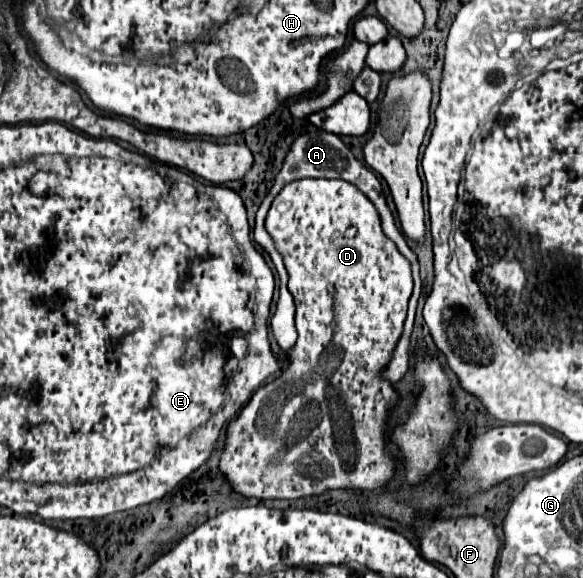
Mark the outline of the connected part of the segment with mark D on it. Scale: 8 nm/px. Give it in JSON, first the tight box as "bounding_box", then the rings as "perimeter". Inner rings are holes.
{"bounding_box":[220,180,412,500],"perimeter":[[[294,180],[288,182],[280,194],[274,198],[268,216],[266,216],[266,230],[276,242],[278,252],[284,258],[286,270],[290,274],[288,280],[288,290],[294,296],[296,304],[296,330],[298,330],[298,342],[290,350],[290,366],[288,370],[276,378],[274,382],[262,386],[256,390],[256,394],[250,398],[246,408],[240,412],[240,418],[232,420],[228,426],[228,436],[226,436],[226,450],[222,452],[220,458],[220,470],[232,484],[236,492],[248,498],[288,498],[296,500],[302,496],[314,496],[322,494],[326,488],[360,488],[360,490],[374,490],[378,486],[384,486],[392,474],[394,474],[394,458],[386,454],[384,450],[384,438],[382,430],[388,418],[388,408],[396,400],[396,392],[390,386],[388,380],[380,378],[380,370],[386,366],[386,362],[392,356],[392,350],[402,334],[402,324],[406,318],[406,308],[408,308],[408,298],[412,294],[412,274],[410,274],[410,262],[398,252],[392,240],[388,240],[380,228],[380,218],[374,208],[374,204],[354,186],[348,184],[346,180]]]}

